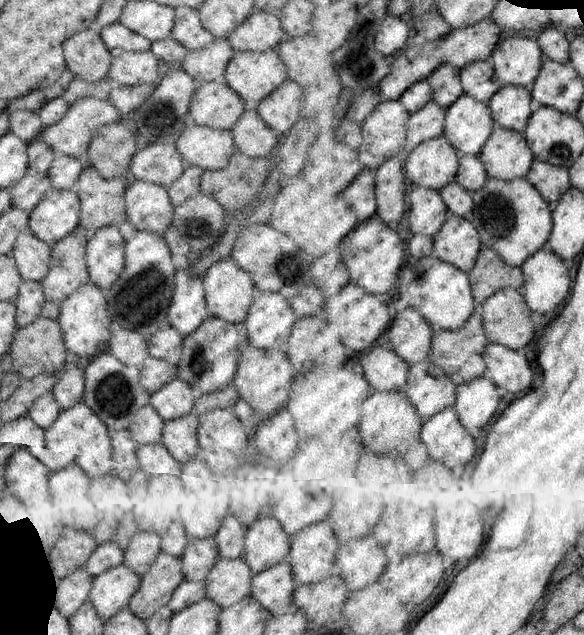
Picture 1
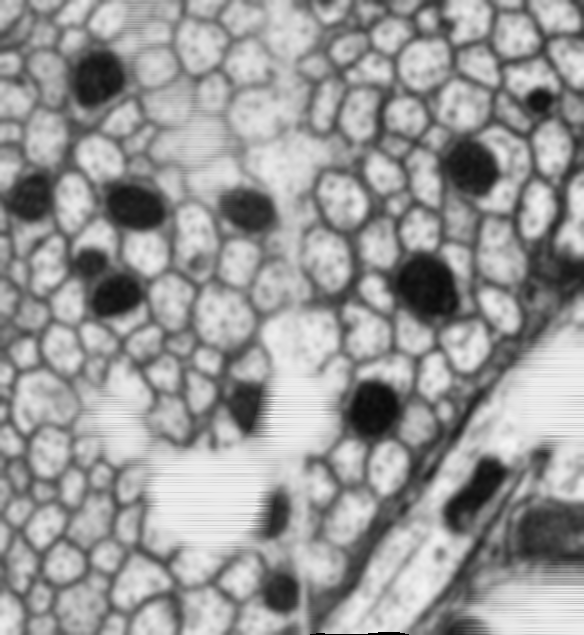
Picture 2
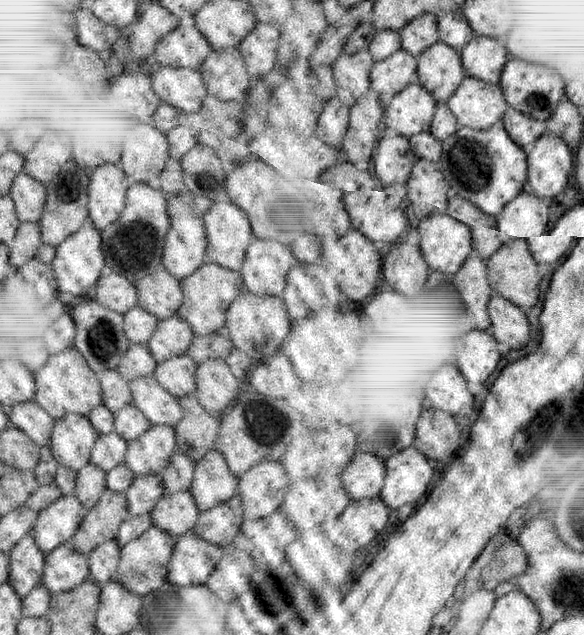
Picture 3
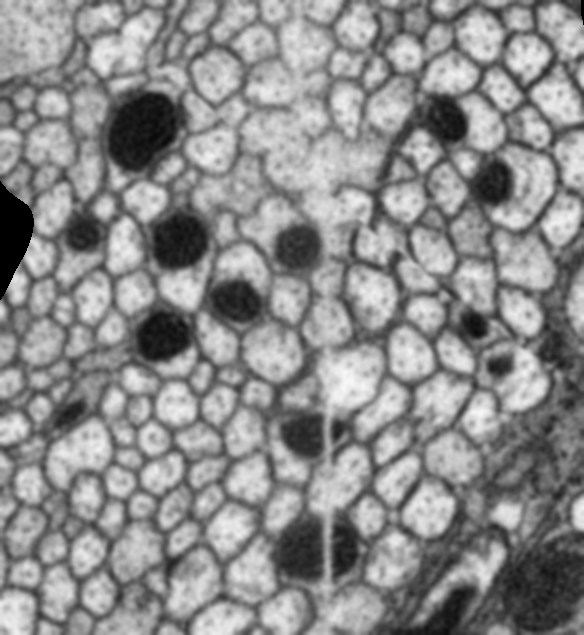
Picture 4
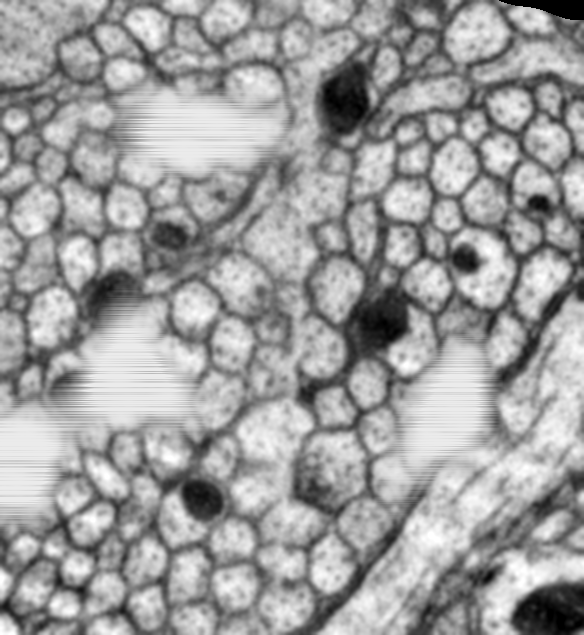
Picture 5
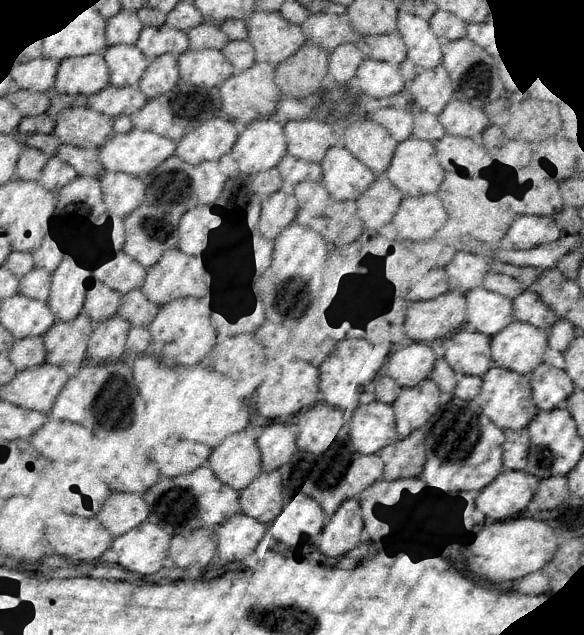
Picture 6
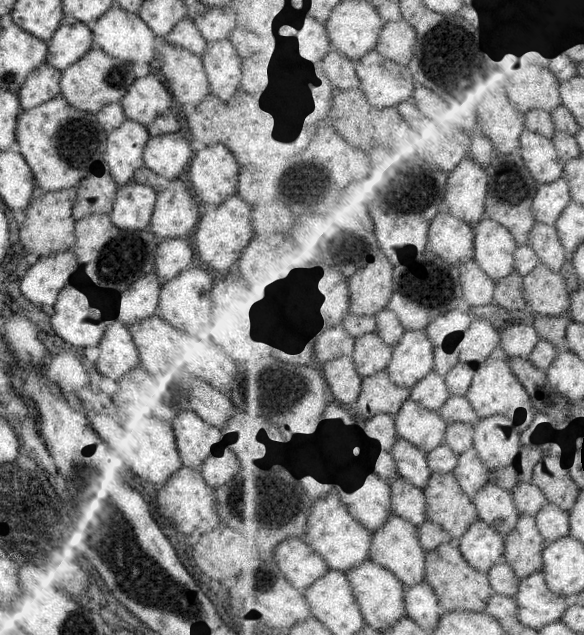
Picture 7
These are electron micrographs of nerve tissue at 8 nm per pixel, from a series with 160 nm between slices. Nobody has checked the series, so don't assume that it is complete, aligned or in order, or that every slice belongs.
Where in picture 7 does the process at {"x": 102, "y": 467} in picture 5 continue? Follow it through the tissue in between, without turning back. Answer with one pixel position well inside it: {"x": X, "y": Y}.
{"x": 413, "y": 359}

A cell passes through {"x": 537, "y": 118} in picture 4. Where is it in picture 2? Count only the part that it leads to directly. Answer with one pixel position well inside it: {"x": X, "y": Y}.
{"x": 507, "y": 109}

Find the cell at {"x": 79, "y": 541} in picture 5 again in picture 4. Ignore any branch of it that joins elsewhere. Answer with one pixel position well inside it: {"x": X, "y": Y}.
{"x": 160, "y": 476}

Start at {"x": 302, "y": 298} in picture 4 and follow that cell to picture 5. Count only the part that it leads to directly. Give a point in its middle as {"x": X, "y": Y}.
{"x": 232, "y": 342}

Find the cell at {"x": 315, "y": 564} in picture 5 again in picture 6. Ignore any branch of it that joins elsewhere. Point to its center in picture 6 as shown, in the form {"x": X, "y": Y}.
{"x": 143, "y": 550}

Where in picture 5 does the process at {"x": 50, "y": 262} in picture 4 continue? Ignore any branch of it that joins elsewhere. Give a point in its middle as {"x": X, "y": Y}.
{"x": 4, "y": 248}

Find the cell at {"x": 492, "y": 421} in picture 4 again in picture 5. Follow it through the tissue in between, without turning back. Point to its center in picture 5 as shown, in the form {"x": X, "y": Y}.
{"x": 391, "y": 480}

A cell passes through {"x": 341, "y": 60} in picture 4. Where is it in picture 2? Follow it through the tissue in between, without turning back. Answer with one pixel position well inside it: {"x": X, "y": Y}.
{"x": 346, "y": 51}

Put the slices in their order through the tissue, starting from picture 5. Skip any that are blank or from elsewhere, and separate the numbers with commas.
5, 1, 3, 6, 2, 7, 4

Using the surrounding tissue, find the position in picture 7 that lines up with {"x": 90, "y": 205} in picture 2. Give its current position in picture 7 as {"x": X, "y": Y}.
{"x": 458, "y": 192}

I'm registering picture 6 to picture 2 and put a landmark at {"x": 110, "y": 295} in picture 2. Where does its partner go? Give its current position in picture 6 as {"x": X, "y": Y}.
{"x": 150, "y": 223}

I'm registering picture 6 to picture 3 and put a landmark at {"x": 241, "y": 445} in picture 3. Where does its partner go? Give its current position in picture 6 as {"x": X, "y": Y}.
{"x": 70, "y": 389}

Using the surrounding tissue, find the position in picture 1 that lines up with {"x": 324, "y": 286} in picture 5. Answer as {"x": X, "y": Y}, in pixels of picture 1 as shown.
{"x": 356, "y": 259}

